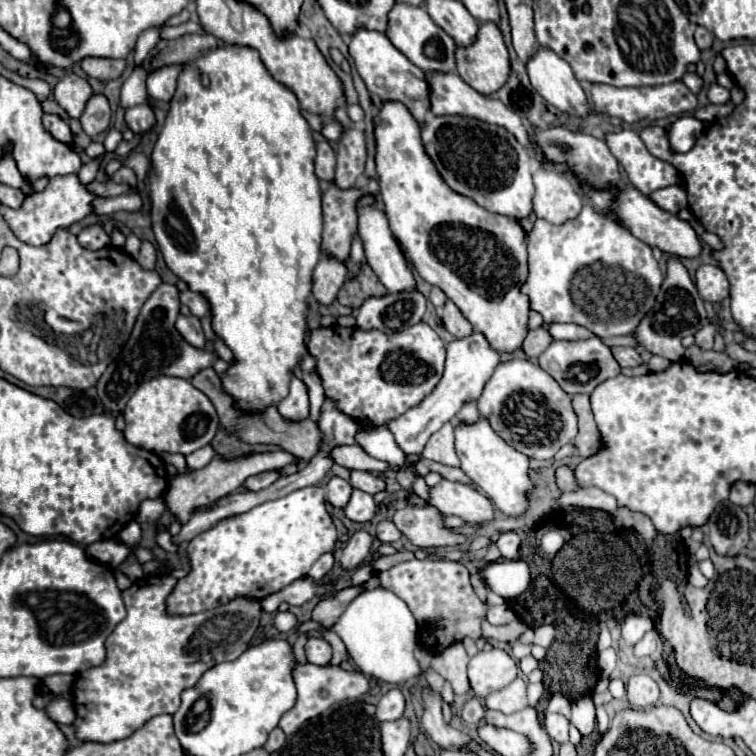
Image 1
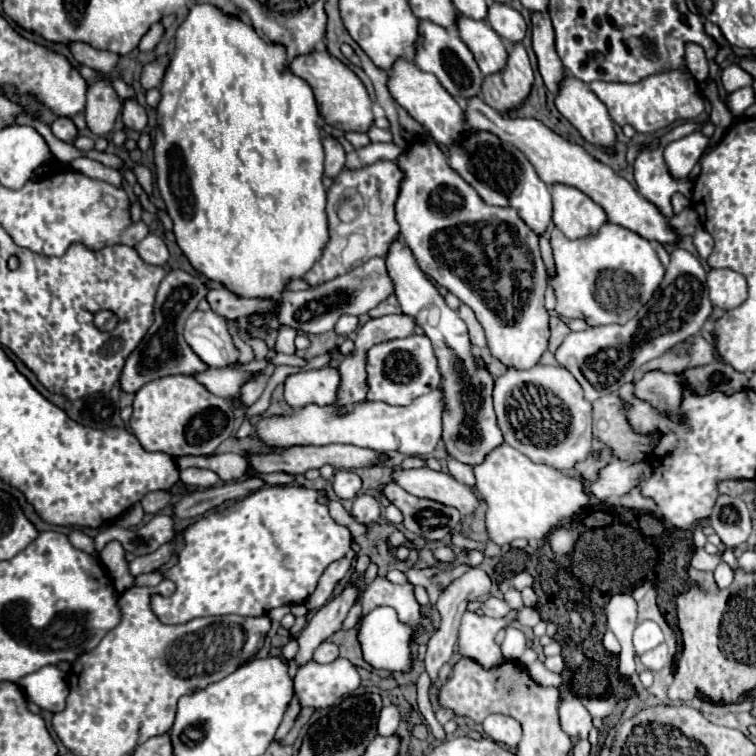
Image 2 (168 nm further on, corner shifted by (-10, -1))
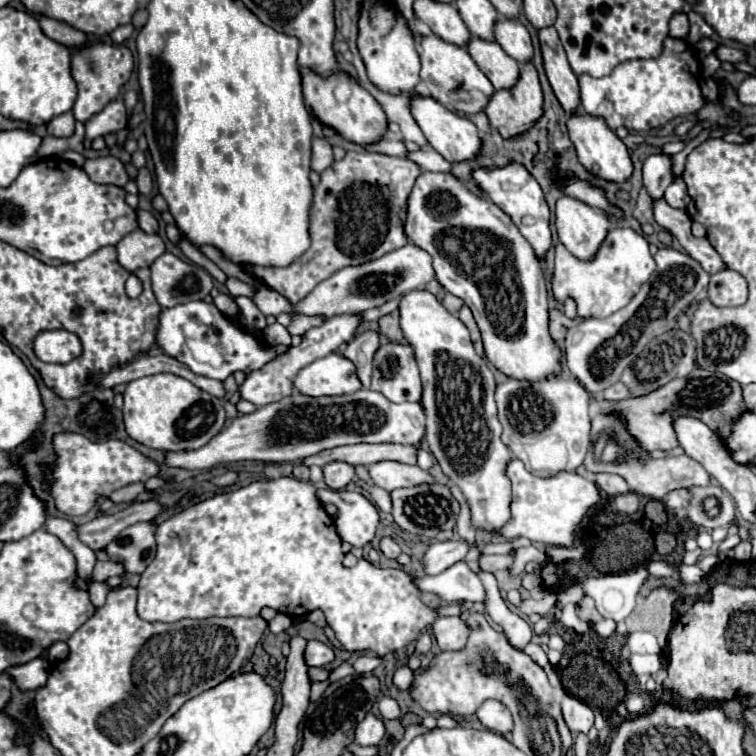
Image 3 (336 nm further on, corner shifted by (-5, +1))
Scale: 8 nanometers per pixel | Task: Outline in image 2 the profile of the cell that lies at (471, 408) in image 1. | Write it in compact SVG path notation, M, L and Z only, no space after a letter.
M396 238L394 244L390 244L390 252L386 254L386 268L390 272L390 278L394 280L394 294L402 306L402 312L416 318L418 326L432 340L438 356L442 390L446 398L446 412L442 418L444 420L442 440L446 444L446 450L456 460L474 466L482 462L488 452L492 452L496 446L504 442L502 432L496 426L496 414L492 408L494 380L490 372L478 370L474 366L466 324L460 320L456 310L450 310L446 306L444 298L434 288L434 284L426 278L426 274L420 270L414 254L410 252L410 248L402 238Z

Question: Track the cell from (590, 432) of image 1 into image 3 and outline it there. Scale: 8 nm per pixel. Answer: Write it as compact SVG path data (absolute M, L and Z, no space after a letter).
M695 368L689 376L685 378L675 378L673 382L661 386L659 390L641 396L641 398L629 398L621 402L607 402L601 400L601 410L603 412L617 412L623 416L629 424L629 432L641 442L641 446L649 452L653 450L671 450L679 446L677 434L673 430L673 418L677 414L689 414L691 418L697 418L705 422L719 438L727 438L733 430L733 422L747 412L743 396L741 396L741 386L729 378L723 378L719 374L713 374L709 370Z

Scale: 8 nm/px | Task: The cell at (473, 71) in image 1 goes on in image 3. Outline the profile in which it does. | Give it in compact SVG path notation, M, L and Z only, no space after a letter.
M531 62L521 68L521 78L515 84L515 88L497 90L491 96L489 104L485 106L485 114L491 122L491 126L497 128L503 138L513 138L513 136L523 134L525 130L529 130L529 126L533 126L533 122L537 122L537 118L541 118L541 114L543 114L543 92L541 92L537 70Z

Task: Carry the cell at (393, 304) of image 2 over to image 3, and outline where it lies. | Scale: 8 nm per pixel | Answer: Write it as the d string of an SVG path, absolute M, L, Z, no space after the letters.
M397 310L391 312L389 316L383 316L383 318L379 320L379 326L381 326L381 334L383 334L387 340L391 340L391 342L403 340L403 332L401 332L401 328L399 328L399 312L397 312Z

